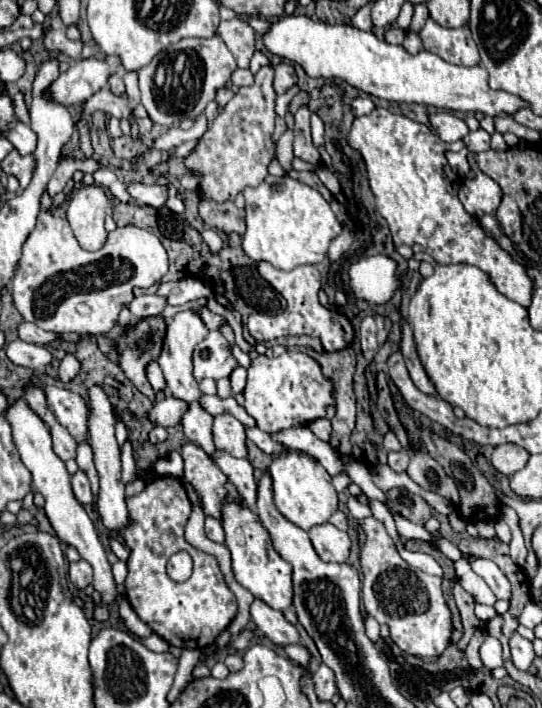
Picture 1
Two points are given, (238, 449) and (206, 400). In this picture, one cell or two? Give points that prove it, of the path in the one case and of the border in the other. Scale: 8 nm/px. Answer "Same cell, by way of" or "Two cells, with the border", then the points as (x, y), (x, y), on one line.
Two cells, with the border (214, 416), (222, 415), (223, 413), (230, 413), (231, 415), (233, 415), (233, 417), (236, 417), (246, 428)

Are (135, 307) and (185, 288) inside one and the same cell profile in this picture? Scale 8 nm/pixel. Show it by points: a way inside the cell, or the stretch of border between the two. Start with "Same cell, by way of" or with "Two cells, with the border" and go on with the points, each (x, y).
Two cells, with the border (156, 294), (162, 295), (163, 297), (167, 297), (169, 305)

